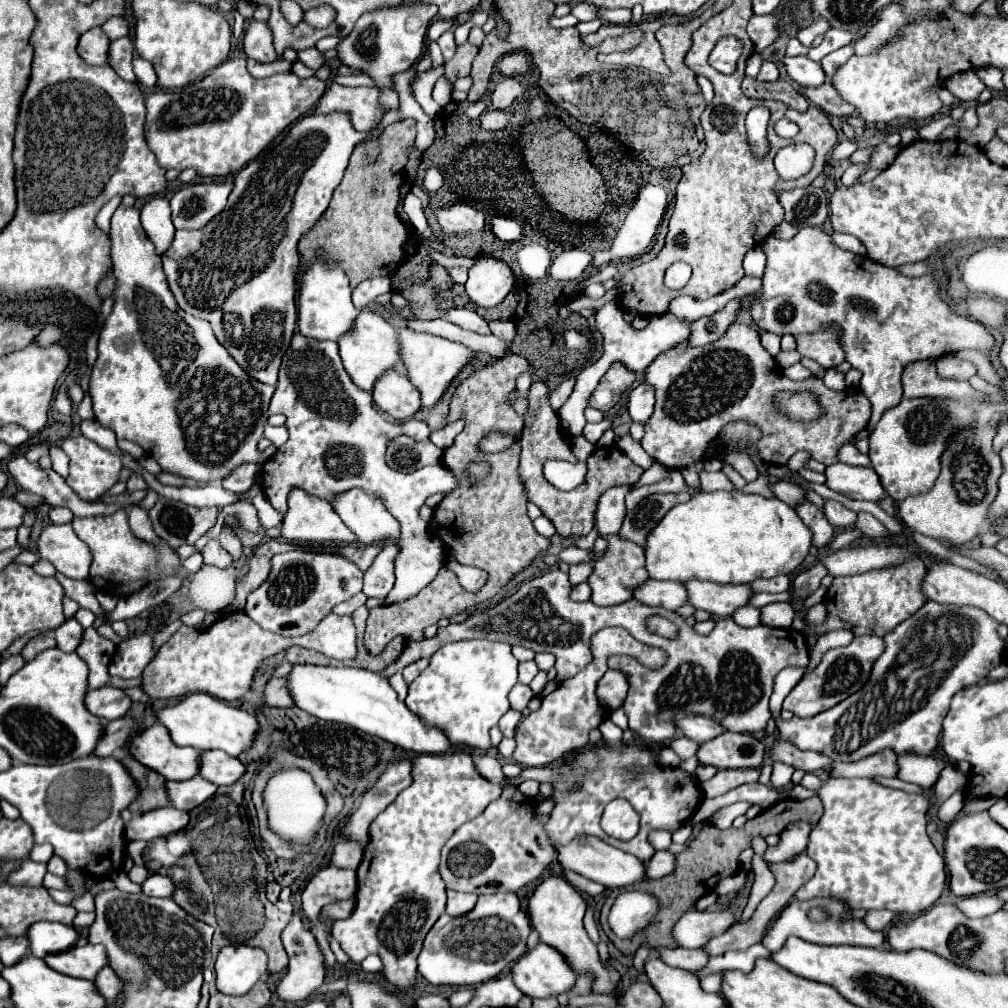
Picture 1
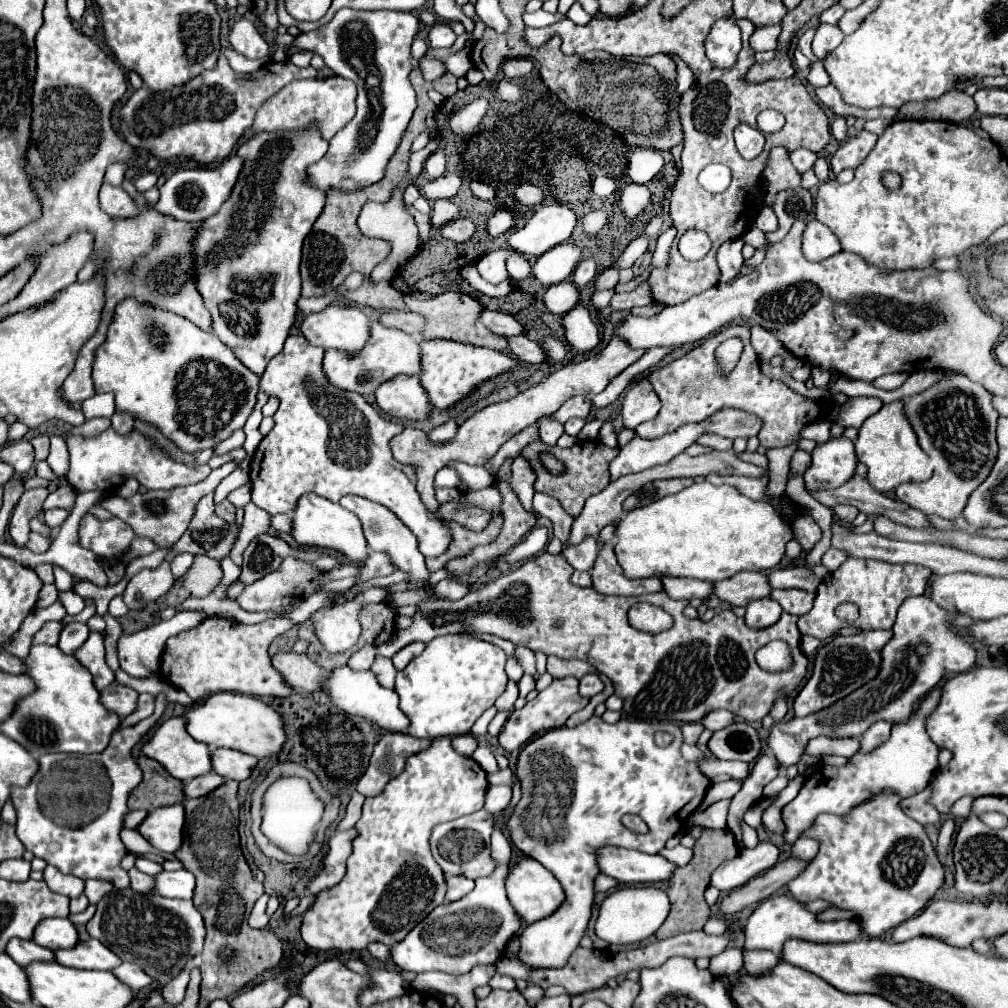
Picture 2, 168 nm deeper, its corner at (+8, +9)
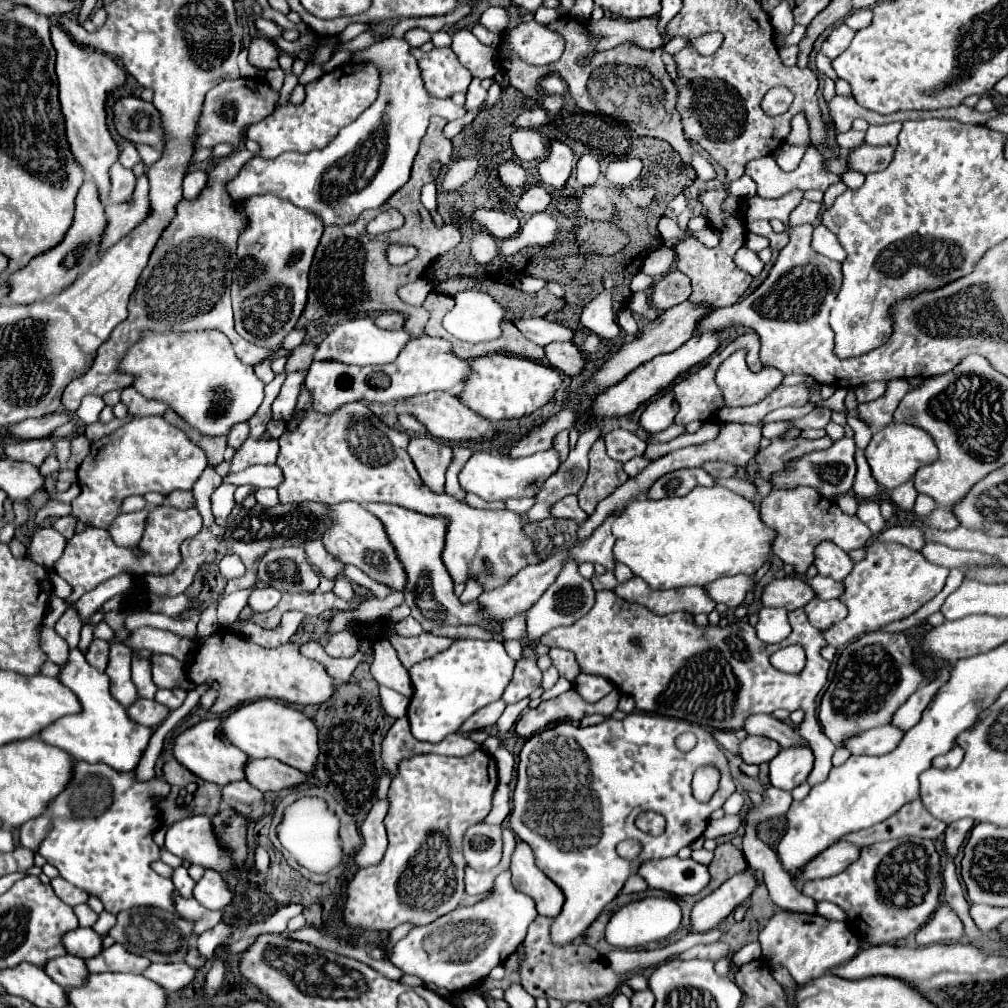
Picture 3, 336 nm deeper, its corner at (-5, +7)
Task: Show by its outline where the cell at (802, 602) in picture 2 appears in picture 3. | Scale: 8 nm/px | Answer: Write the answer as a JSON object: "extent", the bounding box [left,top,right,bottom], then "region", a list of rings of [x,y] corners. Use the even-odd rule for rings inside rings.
{"extent":[804,598,848,630],"region":[[[814,598],[806,604],[804,608],[808,620],[812,626],[816,626],[818,630],[824,630],[828,626],[832,626],[834,622],[846,618],[848,610],[846,606],[842,606],[842,602],[838,600],[822,600],[822,598]]]}

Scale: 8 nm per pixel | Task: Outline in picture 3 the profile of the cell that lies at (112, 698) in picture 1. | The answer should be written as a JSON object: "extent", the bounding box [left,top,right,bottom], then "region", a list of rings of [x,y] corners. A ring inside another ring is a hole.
{"extent":[126,698,170,728],"region":[[[138,698],[134,704],[126,708],[126,712],[134,722],[148,728],[160,724],[170,714],[170,710],[166,712],[166,706],[160,706],[156,700],[146,700],[146,698]]]}

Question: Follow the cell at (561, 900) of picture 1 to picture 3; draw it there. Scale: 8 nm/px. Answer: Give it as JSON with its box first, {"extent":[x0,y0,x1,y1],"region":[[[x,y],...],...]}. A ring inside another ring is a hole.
{"extent":[510,842,564,918],"region":[[[520,842],[512,854],[510,872],[514,888],[534,898],[540,916],[554,918],[560,914],[564,892],[536,866],[536,856],[524,842]]]}

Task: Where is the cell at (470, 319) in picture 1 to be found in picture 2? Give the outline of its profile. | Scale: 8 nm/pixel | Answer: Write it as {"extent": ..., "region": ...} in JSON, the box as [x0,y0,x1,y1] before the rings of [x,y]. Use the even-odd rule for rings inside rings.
{"extent":[481,310,527,336],"region":[[[483,310],[481,312],[481,322],[487,328],[491,328],[495,334],[501,334],[501,336],[521,336],[521,334],[527,334],[525,326],[521,322],[517,322],[515,316],[505,314],[505,312]]]}

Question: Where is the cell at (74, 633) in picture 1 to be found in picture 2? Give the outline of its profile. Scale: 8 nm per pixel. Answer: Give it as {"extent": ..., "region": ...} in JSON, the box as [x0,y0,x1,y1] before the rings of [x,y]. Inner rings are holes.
{"extent":[59,624,89,654],"region":[[[67,624],[63,626],[61,630],[61,638],[59,638],[59,648],[65,652],[65,654],[75,654],[77,648],[81,648],[81,644],[85,644],[89,636],[89,628],[87,624]]]}

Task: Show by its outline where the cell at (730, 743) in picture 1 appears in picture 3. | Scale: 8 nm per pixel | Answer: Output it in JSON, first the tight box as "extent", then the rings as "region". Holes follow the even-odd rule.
{"extent":[738,736,780,764],"region":[[[746,736],[738,746],[738,754],[746,764],[770,762],[778,752],[780,744],[766,736]]]}

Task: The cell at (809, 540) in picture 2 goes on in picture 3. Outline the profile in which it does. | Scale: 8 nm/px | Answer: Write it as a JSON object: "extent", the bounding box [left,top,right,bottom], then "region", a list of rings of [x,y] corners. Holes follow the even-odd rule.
{"extent":[814,542,854,580],"region":[[[820,542],[814,550],[814,566],[822,576],[842,580],[854,568],[846,552],[842,552],[834,542]]]}

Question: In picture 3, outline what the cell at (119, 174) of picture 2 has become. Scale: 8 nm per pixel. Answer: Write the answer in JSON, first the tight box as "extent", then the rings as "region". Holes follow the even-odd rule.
{"extent":[120,140,142,170],"region":[[[124,140],[124,144],[122,144],[122,152],[120,152],[120,164],[122,164],[124,168],[130,168],[130,170],[132,170],[138,162],[142,162],[142,160],[140,160],[140,154],[138,154],[136,146],[134,146],[132,142]]]}

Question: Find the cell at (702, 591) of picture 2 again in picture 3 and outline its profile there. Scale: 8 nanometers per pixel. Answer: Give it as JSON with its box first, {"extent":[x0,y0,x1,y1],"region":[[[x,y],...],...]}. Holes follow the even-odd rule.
{"extent":[704,576,754,608],"region":[[[728,576],[710,582],[708,586],[704,586],[704,590],[714,602],[722,602],[728,608],[736,608],[738,604],[742,604],[746,592],[752,586],[754,586],[752,576]]]}

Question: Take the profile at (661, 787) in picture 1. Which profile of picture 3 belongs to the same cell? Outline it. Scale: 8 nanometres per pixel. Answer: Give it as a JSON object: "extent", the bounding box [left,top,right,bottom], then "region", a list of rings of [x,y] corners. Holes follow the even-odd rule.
{"extent":[510,714,736,946],"region":[[[628,714],[624,720],[606,718],[602,724],[588,726],[588,728],[562,722],[562,724],[556,724],[554,728],[548,728],[532,736],[520,752],[518,784],[512,800],[514,814],[510,814],[510,826],[514,834],[534,850],[538,868],[544,870],[544,874],[550,880],[554,880],[566,896],[564,908],[554,918],[550,928],[552,944],[566,946],[566,944],[572,944],[574,938],[584,936],[584,932],[600,916],[606,904],[614,900],[616,894],[622,890],[626,878],[636,874],[642,860],[676,856],[682,846],[688,846],[696,838],[700,838],[708,824],[710,814],[722,808],[734,790],[736,790],[736,784],[728,770],[726,756],[710,736],[708,728],[686,722],[686,720],[650,716],[650,714]],[[682,732],[696,734],[698,738],[696,750],[690,750],[690,752],[676,750],[674,738]],[[702,766],[714,766],[720,770],[718,790],[708,802],[698,802],[692,796],[692,786],[690,786],[694,772]],[[646,810],[658,812],[666,818],[666,830],[662,836],[644,834],[634,826],[634,814],[646,812]],[[630,838],[642,844],[642,852],[638,854],[638,860],[622,860],[616,852],[616,844]]]}

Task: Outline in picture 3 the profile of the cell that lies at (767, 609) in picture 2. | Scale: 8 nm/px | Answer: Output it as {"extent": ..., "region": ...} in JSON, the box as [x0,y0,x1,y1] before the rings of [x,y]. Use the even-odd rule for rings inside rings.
{"extent":[756,608,790,644],"region":[[[762,608],[756,624],[758,638],[766,644],[778,644],[790,634],[788,610],[786,608]]]}

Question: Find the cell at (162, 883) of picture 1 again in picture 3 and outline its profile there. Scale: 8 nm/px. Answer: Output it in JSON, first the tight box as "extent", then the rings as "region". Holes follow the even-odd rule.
{"extent":[192,868,234,910],"region":[[[204,868],[204,876],[196,882],[192,896],[208,910],[224,910],[234,900],[234,890],[222,882],[216,870]]]}

